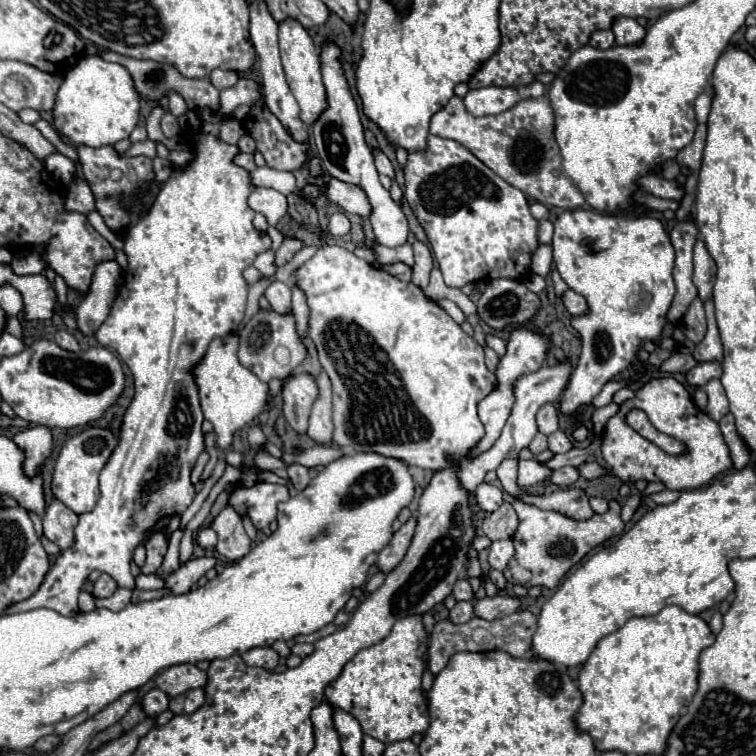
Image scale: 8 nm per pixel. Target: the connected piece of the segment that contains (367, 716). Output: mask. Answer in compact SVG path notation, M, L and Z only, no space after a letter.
M419 614L399 618L387 638L371 648L359 650L343 672L329 682L325 696L329 704L353 714L363 734L369 734L383 744L407 740L413 734L423 734L429 726L429 710L421 690L421 676L427 670L427 632Z

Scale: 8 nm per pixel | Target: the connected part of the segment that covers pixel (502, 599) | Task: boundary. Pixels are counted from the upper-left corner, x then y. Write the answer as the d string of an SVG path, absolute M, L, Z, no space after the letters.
M485 596L475 602L475 616L483 620L495 620L503 618L507 614L513 614L519 608L519 600L511 596Z

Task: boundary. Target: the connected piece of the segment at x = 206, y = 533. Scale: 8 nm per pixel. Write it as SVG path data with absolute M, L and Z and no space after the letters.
M201 528L201 530L197 530L195 542L197 542L201 548L215 548L215 544L217 544L217 534L215 534L215 530L211 530L211 528Z

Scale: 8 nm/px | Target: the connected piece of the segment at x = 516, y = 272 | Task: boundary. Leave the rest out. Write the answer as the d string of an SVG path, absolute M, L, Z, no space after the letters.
M429 136L425 152L411 152L405 166L405 200L417 216L431 244L433 258L443 272L443 280L451 288L479 280L525 280L531 274L531 258L539 248L539 220L529 212L527 196L499 178L479 158L455 140Z

